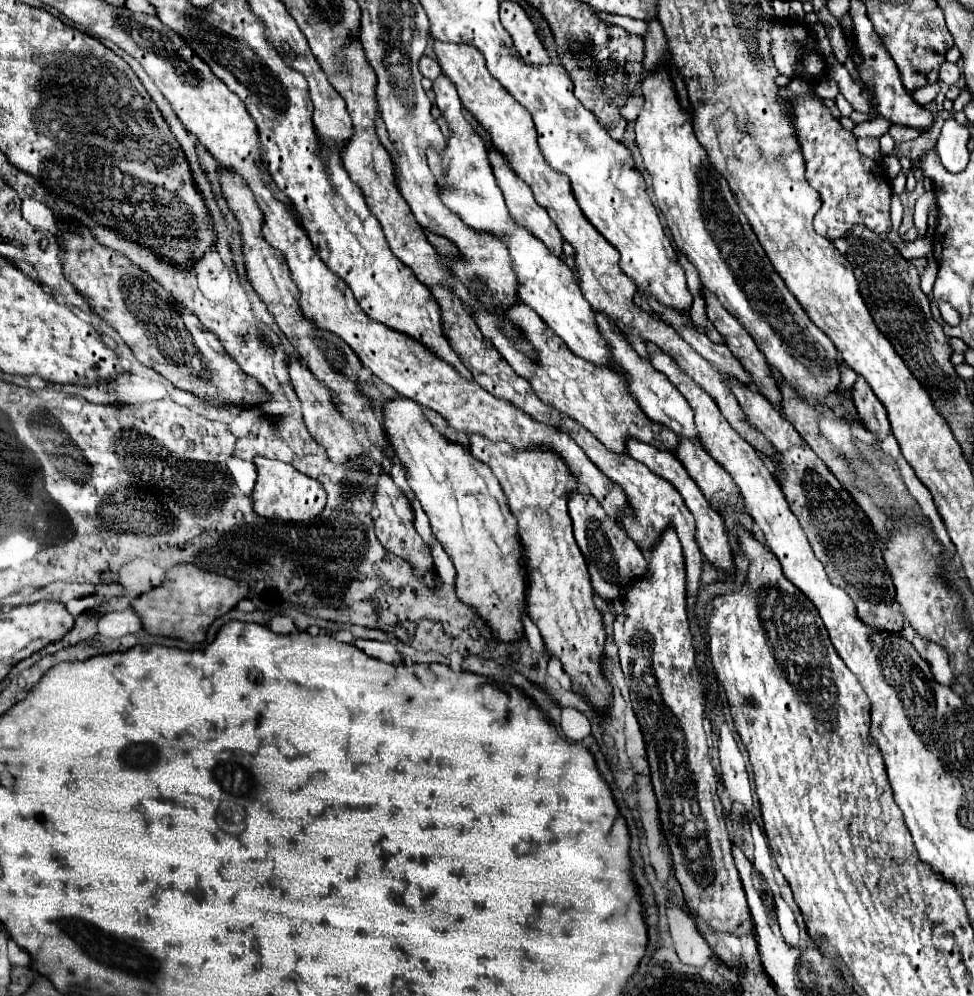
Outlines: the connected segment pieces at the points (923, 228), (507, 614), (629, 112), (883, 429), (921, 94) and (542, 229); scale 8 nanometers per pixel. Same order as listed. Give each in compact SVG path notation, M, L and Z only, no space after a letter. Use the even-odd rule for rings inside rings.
M934 191L925 192L916 202L914 209L914 226L918 230L918 238L924 238L928 229L928 212L936 202Z
M398 396L382 404L382 416L384 416L384 430L390 438L390 444L394 446L394 452L402 468L406 470L408 484L416 494L416 498L420 500L436 540L442 544L444 552L448 554L448 558L456 568L454 586L456 586L458 600L476 610L476 614L486 622L486 626L494 630L494 638L498 638L498 642L522 640L524 636L522 616L526 610L528 570L526 570L526 558L522 554L522 544L518 542L520 540L518 524L516 518L510 514L506 496L502 494L498 480L494 478L494 474L488 470L486 464L482 464L470 454L468 448L450 442L444 434L440 434L424 416L420 404Z
M632 96L632 98L628 98L628 102L622 106L620 114L622 114L622 118L624 118L626 122L630 122L630 120L636 120L640 108L642 108L642 96Z
M858 376L856 384L852 388L852 400L856 404L856 410L858 410L860 418L864 420L866 430L870 430L876 436L876 440L884 440L886 434L890 432L890 422L886 418L886 408L872 394L872 388L868 386L868 382L862 376Z
M936 82L936 84L930 84L930 86L924 86L922 90L916 90L914 94L912 94L912 98L920 104L920 106L926 106L926 104L930 104L934 98L936 98L936 94L940 92L940 84Z
M490 146L488 150L488 156L490 156L490 164L492 164L492 170L494 170L494 176L496 176L496 184L498 188L502 190L504 194L504 200L506 200L506 206L508 206L508 212L510 216L514 218L516 226L522 226L524 230L530 230L532 236L536 236L538 240L544 242L544 246L554 254L554 256L562 256L562 236L560 236L560 230L556 228L556 224L550 220L550 216L542 210L542 206L536 204L534 196L532 196L532 190L514 174L514 170L510 170L504 162L504 158L494 150L494 146Z

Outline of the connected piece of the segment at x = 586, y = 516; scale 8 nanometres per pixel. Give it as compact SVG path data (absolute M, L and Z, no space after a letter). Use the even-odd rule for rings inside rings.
M576 492L570 496L568 508L570 508L572 522L574 522L574 538L588 562L594 592L604 602L624 600L626 592L622 592L622 590L630 588L638 578L642 580L648 576L648 572L646 572L648 564L646 564L642 552L626 536L622 526L616 520L612 520L608 514L604 514L602 506L598 506L598 500L594 500L592 496L582 496Z

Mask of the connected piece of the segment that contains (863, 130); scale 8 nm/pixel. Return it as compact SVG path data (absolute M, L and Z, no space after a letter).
M876 116L876 118L868 120L868 122L856 124L856 126L852 128L852 132L854 132L856 138L864 138L864 136L880 138L880 136L884 136L884 134L890 130L890 126L892 126L892 122L888 122L888 120L882 118L882 116Z

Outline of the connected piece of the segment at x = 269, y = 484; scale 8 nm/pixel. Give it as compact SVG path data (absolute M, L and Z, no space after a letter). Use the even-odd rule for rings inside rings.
M262 456L254 458L254 466L258 478L252 490L252 500L254 500L254 512L258 516L282 518L282 520L308 520L308 518L316 518L324 510L326 492L318 480L300 474L296 468L292 468L286 462L268 460Z

